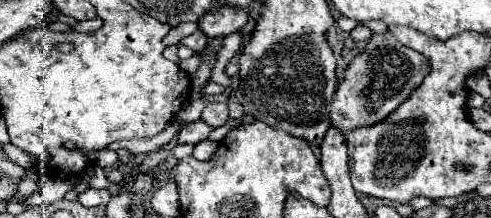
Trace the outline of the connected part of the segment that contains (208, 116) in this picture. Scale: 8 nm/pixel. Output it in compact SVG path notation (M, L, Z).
M224 101L222 103L208 103L206 109L202 111L200 119L216 129L228 121L228 105Z

